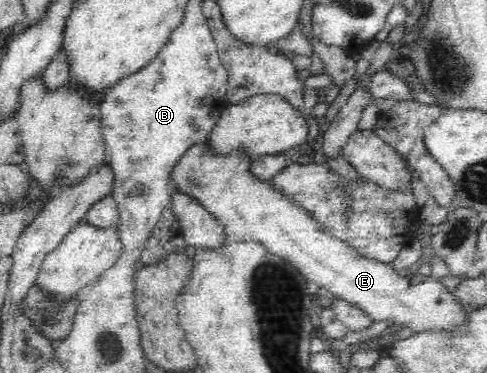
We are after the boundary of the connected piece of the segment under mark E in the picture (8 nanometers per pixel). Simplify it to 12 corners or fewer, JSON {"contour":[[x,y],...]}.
{"contour":[[208,140],[174,185],[223,226],[295,265],[314,288],[411,334],[470,312],[439,279],[332,237],[245,148]]}

